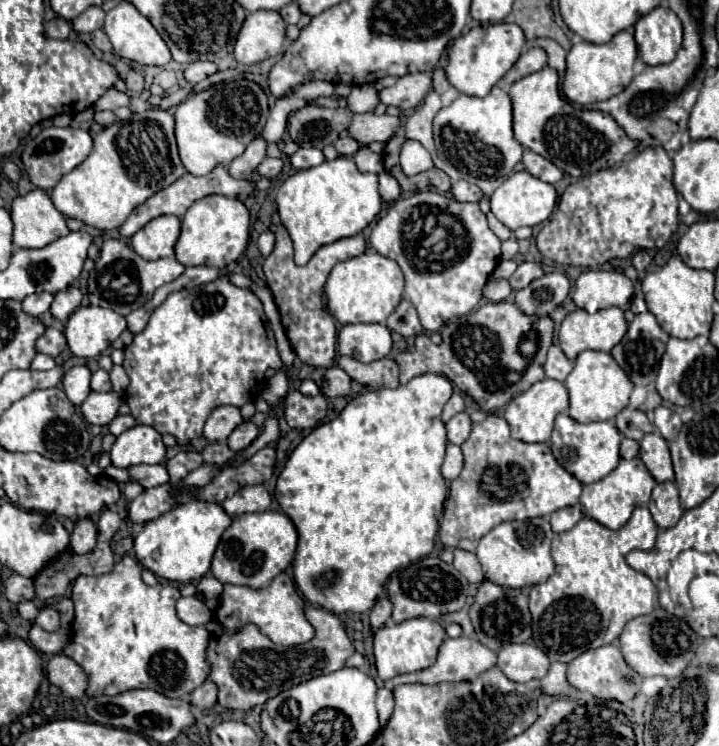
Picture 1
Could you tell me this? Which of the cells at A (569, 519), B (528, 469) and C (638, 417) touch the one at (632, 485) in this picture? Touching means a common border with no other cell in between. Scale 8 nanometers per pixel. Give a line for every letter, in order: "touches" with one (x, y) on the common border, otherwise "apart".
A: touches (581, 511)
B: touches (580, 494)
C: apart

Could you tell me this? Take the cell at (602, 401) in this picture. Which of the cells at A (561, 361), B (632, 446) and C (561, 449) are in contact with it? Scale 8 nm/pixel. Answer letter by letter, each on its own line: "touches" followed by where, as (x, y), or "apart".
A: touches (570, 372)
B: apart
C: touches (587, 422)

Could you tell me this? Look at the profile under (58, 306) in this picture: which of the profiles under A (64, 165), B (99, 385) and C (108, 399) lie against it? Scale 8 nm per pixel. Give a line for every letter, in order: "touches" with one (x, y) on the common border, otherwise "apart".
A: apart
B: apart
C: apart

